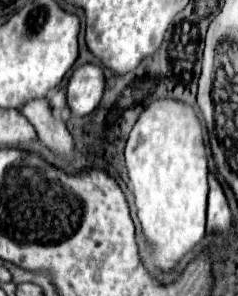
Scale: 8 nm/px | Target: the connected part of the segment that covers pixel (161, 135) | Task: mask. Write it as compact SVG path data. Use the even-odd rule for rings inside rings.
M160 98L144 108L138 122L134 124L130 138L126 142L126 168L128 168L128 188L136 198L138 218L142 230L152 246L154 264L160 270L170 270L176 260L192 250L204 236L206 226L206 198L208 198L208 156L202 136L202 124L194 108L176 98Z

